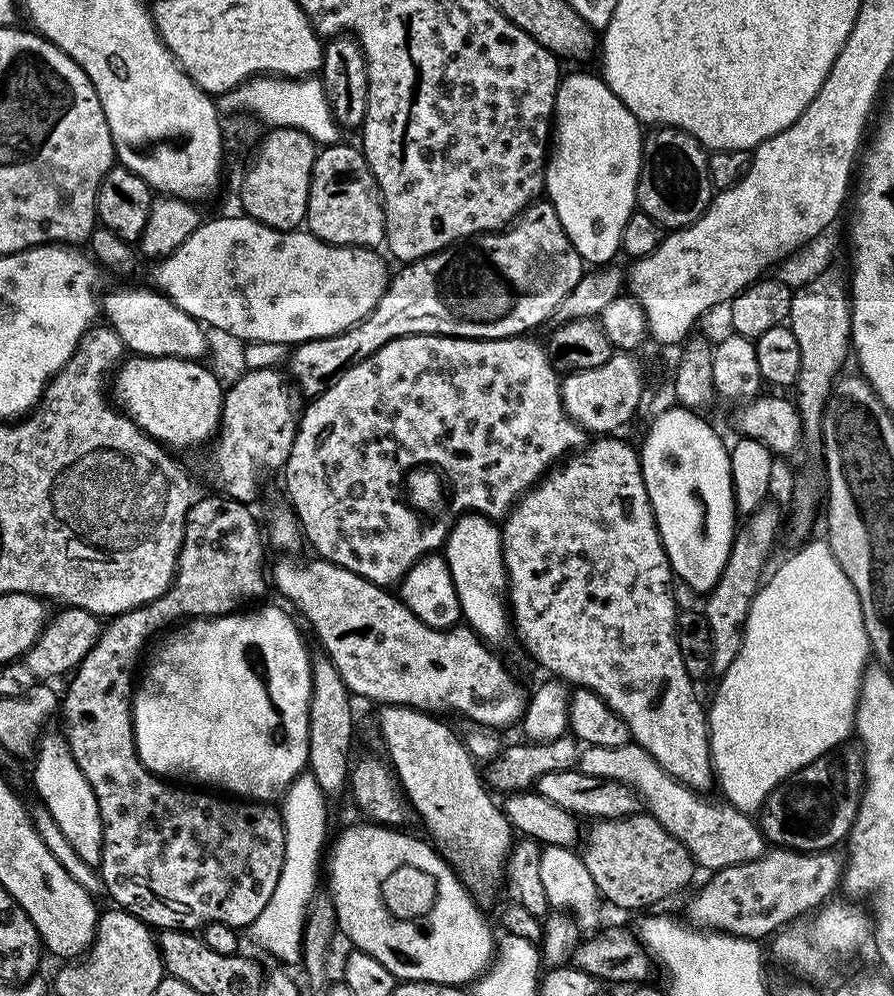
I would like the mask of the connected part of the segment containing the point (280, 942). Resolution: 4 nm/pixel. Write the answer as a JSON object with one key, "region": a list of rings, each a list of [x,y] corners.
{"region":[[[301,774],[297,776],[296,779],[288,785],[286,791],[283,793],[282,801],[283,800],[284,804],[282,803],[282,815],[284,817],[284,833],[286,834],[286,854],[284,855],[284,861],[282,862],[282,874],[278,878],[278,886],[274,886],[274,895],[271,896],[270,902],[266,902],[266,910],[262,910],[262,914],[258,914],[258,918],[254,921],[254,923],[251,924],[250,933],[252,932],[253,938],[256,939],[257,942],[260,943],[261,946],[264,947],[270,955],[277,956],[277,958],[281,960],[277,960],[281,965],[292,966],[288,964],[299,965],[301,963],[302,953],[304,951],[304,924],[308,921],[308,909],[311,908],[314,895],[317,893],[318,890],[316,889],[316,863],[318,863],[319,860],[321,863],[322,849],[325,847],[324,830],[328,826],[327,822],[329,801],[326,799],[324,791],[320,789],[320,787],[318,786],[318,782],[315,780],[315,778],[313,778],[311,774]]]}

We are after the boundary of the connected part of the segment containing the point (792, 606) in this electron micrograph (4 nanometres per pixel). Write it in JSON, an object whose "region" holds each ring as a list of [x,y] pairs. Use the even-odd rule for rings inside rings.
{"region":[[[807,541],[808,548],[800,548],[772,577],[763,581],[762,587],[752,599],[752,605],[748,611],[748,621],[744,623],[740,653],[734,658],[734,662],[719,677],[720,689],[716,692],[716,701],[712,708],[707,709],[708,717],[708,743],[712,749],[712,771],[718,781],[718,788],[724,791],[723,799],[733,804],[740,812],[749,814],[759,813],[764,800],[775,788],[793,776],[795,772],[805,768],[810,762],[814,762],[820,756],[827,756],[837,747],[839,740],[844,740],[854,728],[856,719],[856,702],[860,699],[860,681],[866,671],[866,665],[870,660],[870,645],[868,643],[868,630],[864,626],[865,609],[860,607],[860,599],[846,574],[840,569],[840,564],[828,551],[825,541]]]}

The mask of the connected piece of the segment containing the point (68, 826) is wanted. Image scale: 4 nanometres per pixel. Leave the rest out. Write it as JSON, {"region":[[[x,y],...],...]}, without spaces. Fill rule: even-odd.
{"region":[[[41,735],[34,753],[36,769],[32,772],[32,780],[36,783],[36,792],[42,804],[53,815],[54,821],[73,846],[75,853],[90,865],[99,865],[102,858],[102,818],[98,810],[98,802],[94,798],[94,790],[90,790],[90,782],[78,770],[74,758],[68,749],[68,742],[63,735]]]}

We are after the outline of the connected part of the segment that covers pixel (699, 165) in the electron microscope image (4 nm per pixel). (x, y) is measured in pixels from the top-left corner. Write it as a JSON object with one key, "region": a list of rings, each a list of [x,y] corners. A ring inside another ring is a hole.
{"region":[[[656,126],[649,132],[652,133],[644,136],[644,148],[640,152],[640,173],[636,179],[636,202],[639,211],[650,214],[650,218],[654,218],[654,222],[660,225],[661,229],[684,228],[694,223],[712,202],[714,189],[708,177],[709,153],[704,145],[681,128]]]}

